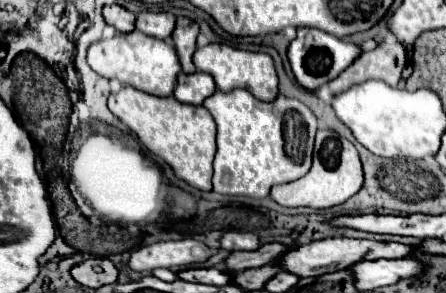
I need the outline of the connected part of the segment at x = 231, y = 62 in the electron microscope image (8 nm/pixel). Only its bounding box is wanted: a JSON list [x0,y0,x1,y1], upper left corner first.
[194,43,278,101]

